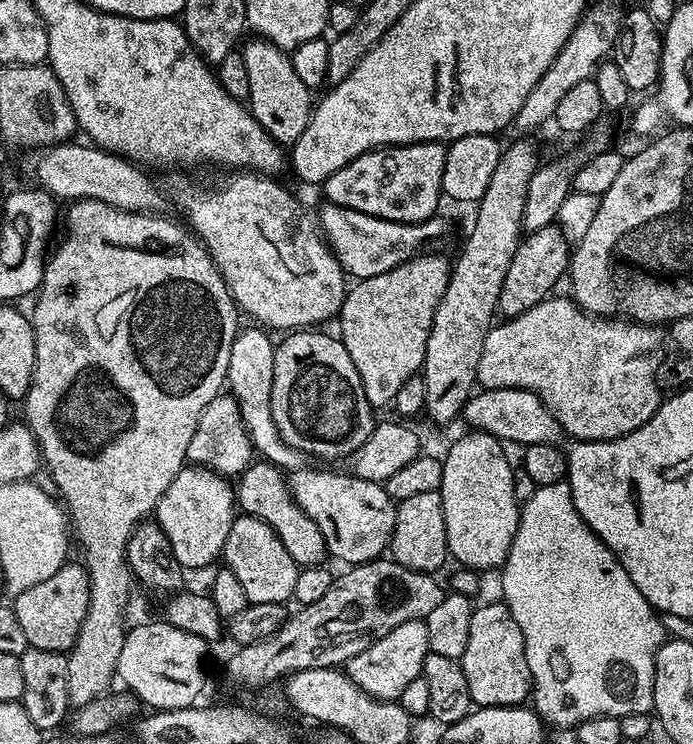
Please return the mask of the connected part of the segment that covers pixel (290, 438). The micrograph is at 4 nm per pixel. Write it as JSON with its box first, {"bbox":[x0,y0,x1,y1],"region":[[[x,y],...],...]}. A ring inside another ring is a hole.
{"bbox":[272,330,374,458],"region":[[[292,330],[285,335],[288,337],[284,341],[275,345],[272,418],[280,438],[309,457],[348,458],[360,449],[366,438],[370,438],[374,409],[366,398],[366,390],[362,390],[362,378],[358,378],[358,370],[354,370],[346,346],[335,335],[327,336],[320,331],[324,330]]]}

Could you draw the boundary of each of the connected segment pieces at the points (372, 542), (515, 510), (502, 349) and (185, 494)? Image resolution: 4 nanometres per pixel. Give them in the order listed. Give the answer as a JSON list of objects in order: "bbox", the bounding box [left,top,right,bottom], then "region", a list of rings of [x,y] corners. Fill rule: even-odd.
[{"bbox":[287,466,397,566],"region":[[[305,466],[287,477],[288,489],[296,506],[314,518],[314,526],[322,530],[322,538],[326,538],[326,546],[333,557],[345,560],[348,566],[379,560],[389,551],[392,542],[397,501],[390,498],[383,484],[344,472]]]},{"bbox":[439,430,522,570],"region":[[[468,430],[465,433],[465,436],[458,437],[449,446],[448,453],[443,453],[442,456],[444,469],[439,493],[442,498],[442,514],[446,518],[446,542],[451,559],[456,559],[457,565],[477,570],[496,570],[510,554],[510,546],[514,542],[514,534],[520,521],[522,504],[514,494],[516,472],[511,462],[504,457],[505,445],[495,436],[479,430]]]},{"bbox":[476,294,662,441],"region":[[[552,294],[547,299],[531,306],[530,309],[517,316],[505,319],[502,323],[493,323],[486,334],[486,342],[482,342],[482,358],[478,358],[478,370],[476,371],[476,383],[481,389],[486,388],[521,388],[530,390],[538,394],[538,398],[554,414],[554,418],[560,424],[561,433],[573,441],[578,440],[617,440],[650,422],[650,418],[660,408],[662,393],[660,384],[656,381],[656,367],[660,364],[660,332],[659,327],[651,324],[638,324],[635,320],[625,320],[623,318],[605,318],[603,316],[593,316],[590,312],[585,312],[575,300],[567,295],[558,296]]]},{"bbox":[154,466,237,570],"region":[[[185,466],[180,469],[174,482],[166,486],[166,494],[162,494],[156,504],[154,519],[162,526],[166,538],[170,538],[174,558],[178,558],[186,570],[192,570],[204,568],[221,559],[226,538],[230,538],[230,526],[237,515],[236,494],[225,477],[199,466]]]}]

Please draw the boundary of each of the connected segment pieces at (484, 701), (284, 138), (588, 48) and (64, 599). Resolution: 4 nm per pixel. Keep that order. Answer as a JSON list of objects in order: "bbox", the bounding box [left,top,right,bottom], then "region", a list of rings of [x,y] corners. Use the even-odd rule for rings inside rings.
[{"bbox":[459,602,532,706],"region":[[[503,602],[484,604],[475,609],[470,618],[470,638],[466,642],[466,654],[459,660],[466,674],[466,686],[470,686],[473,705],[490,706],[523,705],[532,695],[532,671],[526,666],[526,642],[514,614]]]},{"bbox":[242,38,314,146],"region":[[[263,38],[252,39],[254,40],[250,41],[248,45],[245,43],[242,48],[246,71],[250,77],[250,94],[246,101],[247,107],[250,109],[254,119],[275,138],[277,144],[290,146],[294,142],[298,142],[298,138],[302,138],[302,130],[306,130],[306,126],[310,122],[314,107],[313,89],[307,88],[302,83],[302,78],[298,78],[298,73],[296,73],[292,65],[292,57],[285,49]]]},{"bbox":[512,6,620,134],"region":[[[608,6],[589,7],[576,28],[571,32],[566,45],[559,52],[550,69],[539,79],[534,89],[530,90],[530,95],[522,104],[522,109],[515,116],[512,126],[520,134],[530,134],[528,132],[536,129],[544,122],[548,123],[555,117],[559,100],[575,84],[591,79],[596,72],[596,67],[615,49],[617,34],[620,32],[620,16],[617,12],[612,12]]]},{"bbox":[14,562,89,653],"region":[[[67,562],[53,577],[15,597],[14,607],[18,623],[22,625],[31,647],[67,653],[78,638],[78,630],[88,613],[89,602],[88,571],[84,569],[83,563]]]}]

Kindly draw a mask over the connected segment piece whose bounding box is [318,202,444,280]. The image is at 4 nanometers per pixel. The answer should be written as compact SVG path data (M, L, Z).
M321 204L320 212L318 211L320 231L324 233L325 240L344 267L345 273L356 280L374 278L374 274L386 274L386 270L394 270L394 266L431 249L428 247L438 243L444 236L444 220L440 214L423 220L420 224L407 224L374 218L370 214L362 214L362 210L350 210L337 204Z

